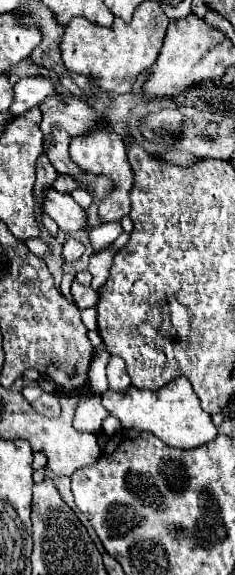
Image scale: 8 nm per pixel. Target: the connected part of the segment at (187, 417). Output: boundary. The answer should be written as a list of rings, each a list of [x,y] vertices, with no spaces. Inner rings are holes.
[[[177,377],[169,385],[161,387],[159,391],[149,389],[137,389],[129,387],[123,395],[121,391],[107,389],[101,397],[103,407],[121,421],[125,429],[137,429],[137,431],[151,431],[157,435],[163,443],[169,447],[181,447],[181,449],[195,449],[201,445],[207,445],[215,439],[217,427],[211,421],[211,415],[205,413],[197,401],[197,395],[191,389],[191,383],[185,377]]]

